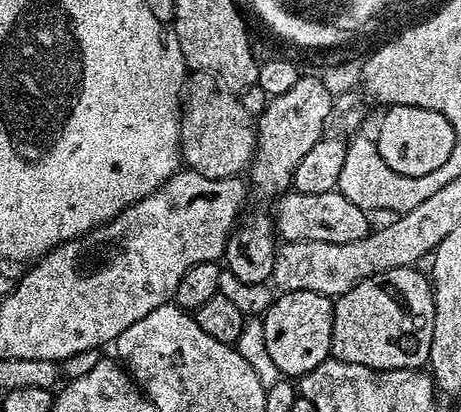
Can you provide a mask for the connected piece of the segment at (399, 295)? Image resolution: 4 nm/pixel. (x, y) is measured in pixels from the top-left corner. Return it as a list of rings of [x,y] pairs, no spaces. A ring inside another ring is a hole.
[[[400,266],[394,270],[388,270],[382,274],[371,276],[367,280],[363,280],[359,284],[355,284],[355,288],[351,288],[346,294],[336,295],[333,303],[333,352],[332,357],[339,362],[347,364],[363,364],[372,370],[420,370],[429,361],[429,353],[431,352],[431,336],[435,328],[435,304],[433,303],[433,288],[428,277],[425,278],[420,274],[420,269],[412,266]]]

